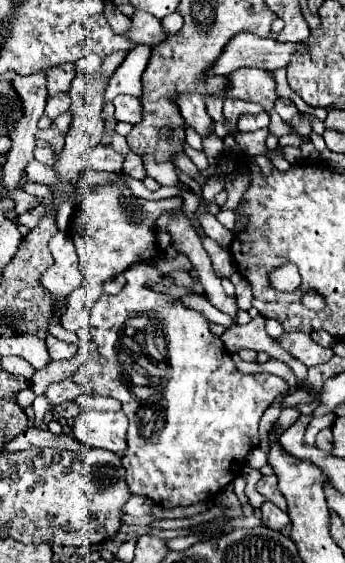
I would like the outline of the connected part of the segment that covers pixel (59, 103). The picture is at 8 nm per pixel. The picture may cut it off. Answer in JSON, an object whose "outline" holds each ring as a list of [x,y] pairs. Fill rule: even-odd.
{"outline":[[[57,94],[57,96],[49,96],[47,98],[47,106],[45,106],[45,114],[49,118],[57,118],[59,114],[67,112],[69,110],[69,104],[71,104],[71,98],[69,94]]]}

